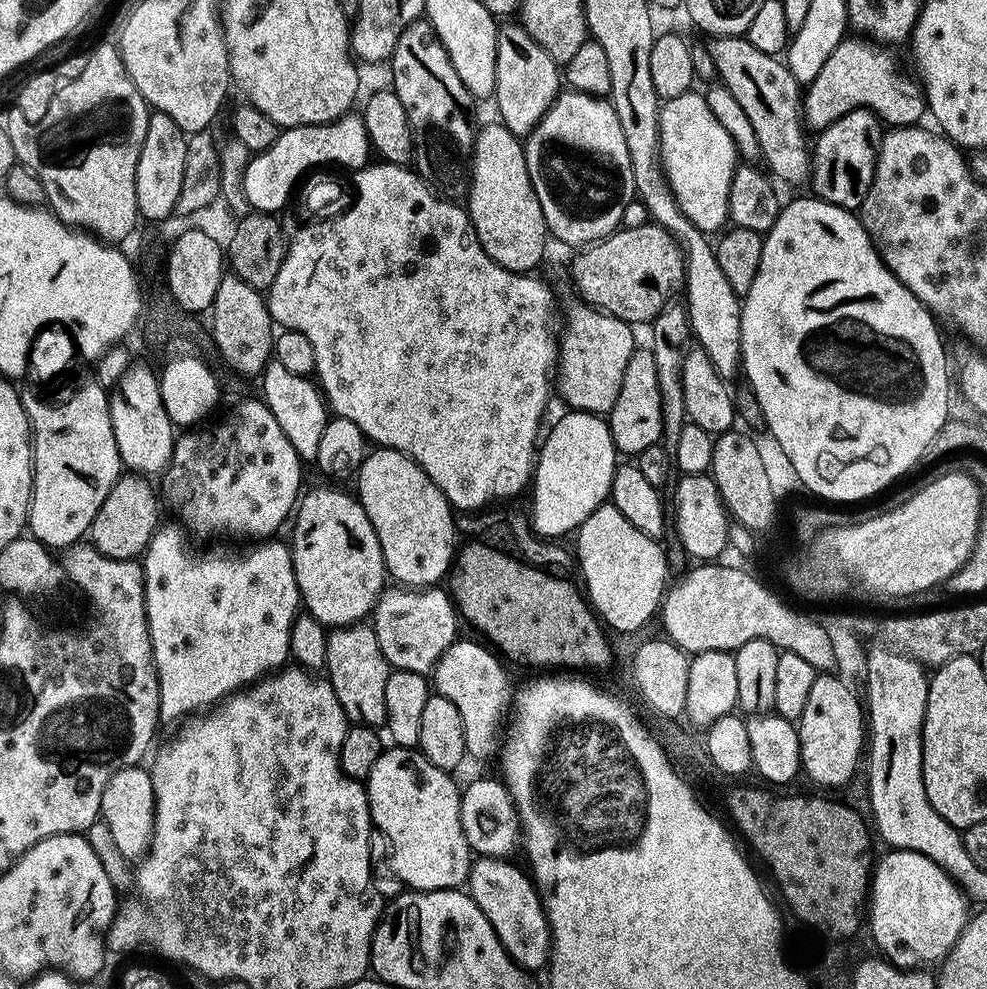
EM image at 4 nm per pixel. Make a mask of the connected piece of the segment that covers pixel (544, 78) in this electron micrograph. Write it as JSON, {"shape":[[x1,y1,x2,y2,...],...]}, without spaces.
{"shape":[[501,23,496,33,498,54,496,55,496,91,494,101,500,111,499,123,521,138,527,137,534,126,550,110,562,91,562,72,550,53,542,50,534,38,519,23]]}

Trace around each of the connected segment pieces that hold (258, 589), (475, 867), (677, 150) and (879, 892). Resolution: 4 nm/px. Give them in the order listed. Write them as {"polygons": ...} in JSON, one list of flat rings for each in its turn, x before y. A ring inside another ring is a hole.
{"polygons":[[[175,523,173,524,166,526,164,524,153,533,152,540,142,553,142,567,144,570,144,605,146,606,148,633,152,647,152,664,156,668,158,694,160,695,159,719,161,721,176,720,175,722,180,722,201,710,207,710,219,704,225,696,230,696,245,686,251,686,257,680,263,680,265,676,285,667,290,656,288,651,290,630,294,618,301,611,302,601,292,565,292,549,285,541,283,544,280,538,265,539,263,542,257,543,260,544,257,548,252,548,249,552,242,553,241,556,191,556,184,549,185,533]],[[477,855,468,871,466,891,486,914,498,942,510,954,512,961,525,970,540,968,549,963,552,954,552,932,548,929,548,916,536,890,535,883,523,867,508,858]],[[696,90,678,94,678,98,670,98,661,103,660,158,664,165,664,174,668,178,668,185,672,188,682,214,686,214,686,218,690,218,694,226,698,226,698,230,702,230,705,234,713,234,712,232,716,231,719,233,729,223,728,199,734,170,738,166,738,153,730,134,726,134,726,126,722,126,718,118,714,118,707,99,701,93,699,96]],[[888,850,885,851,885,856,879,857,878,863,875,865,872,882,870,885,870,920,872,916,872,936,876,939,876,944,881,948,883,955,887,957,891,963,895,964,897,968,924,968,925,966,932,966,932,964,937,960,937,962,943,961,945,957,951,953,952,948,956,944,956,939,964,933,964,928,968,925,970,919,970,911,968,912,968,907,970,907,970,901,967,896,964,895,959,884,948,875,942,866,935,864,930,858,926,858,920,852,902,852,899,850]]]}

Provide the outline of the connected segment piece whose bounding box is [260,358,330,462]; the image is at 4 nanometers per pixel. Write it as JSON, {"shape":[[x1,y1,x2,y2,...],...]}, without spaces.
{"shape":[[275,358,269,360,260,375,263,392,261,395,267,408,274,414,286,438,289,438,290,444,304,462,315,461,322,432,330,419,321,391,313,381,312,383,310,381,309,377,287,370,286,366]]}

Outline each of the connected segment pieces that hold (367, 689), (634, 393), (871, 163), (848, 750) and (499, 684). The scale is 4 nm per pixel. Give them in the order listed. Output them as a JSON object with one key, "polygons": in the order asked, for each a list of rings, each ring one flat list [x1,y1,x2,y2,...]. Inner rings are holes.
{"polygons":[[[361,622,347,624,345,628,333,628,329,631,326,642,326,679,332,684,334,694,338,694,338,702,342,702,342,710,346,718,353,724,364,724,368,728,379,729,386,718,386,678,390,667,378,646,378,638,371,623]],[[637,347,635,354,626,362,626,374,622,374,622,390,618,390,618,402,607,413,608,429,617,453,635,458,646,446,661,443,663,434,662,398,659,397,658,375,655,370,651,347]],[[859,108,834,122,815,137,811,149,811,191,819,199,849,210,859,209,870,190,876,169,876,150,880,146,882,124,867,108]],[[820,674,817,675,816,681,810,686,810,698,806,698,806,706,802,709,802,714,798,721,798,729,800,734,800,746,801,746,801,764,803,775,808,775,810,779,816,784,821,784,824,788,840,788,852,775,856,772,856,767,861,767,862,764,862,753,866,748,866,712,862,707,862,700,855,696,838,677,832,676,833,674]],[[457,638,444,651,430,673,431,683,437,696,450,698,454,706,458,706,458,714,462,714,462,730,466,738,466,753,476,760,484,760,487,756,495,757,501,743,500,719,505,719,514,696,514,684,508,681,504,673,505,665,501,657,491,647,483,643,475,644,472,640]]]}

